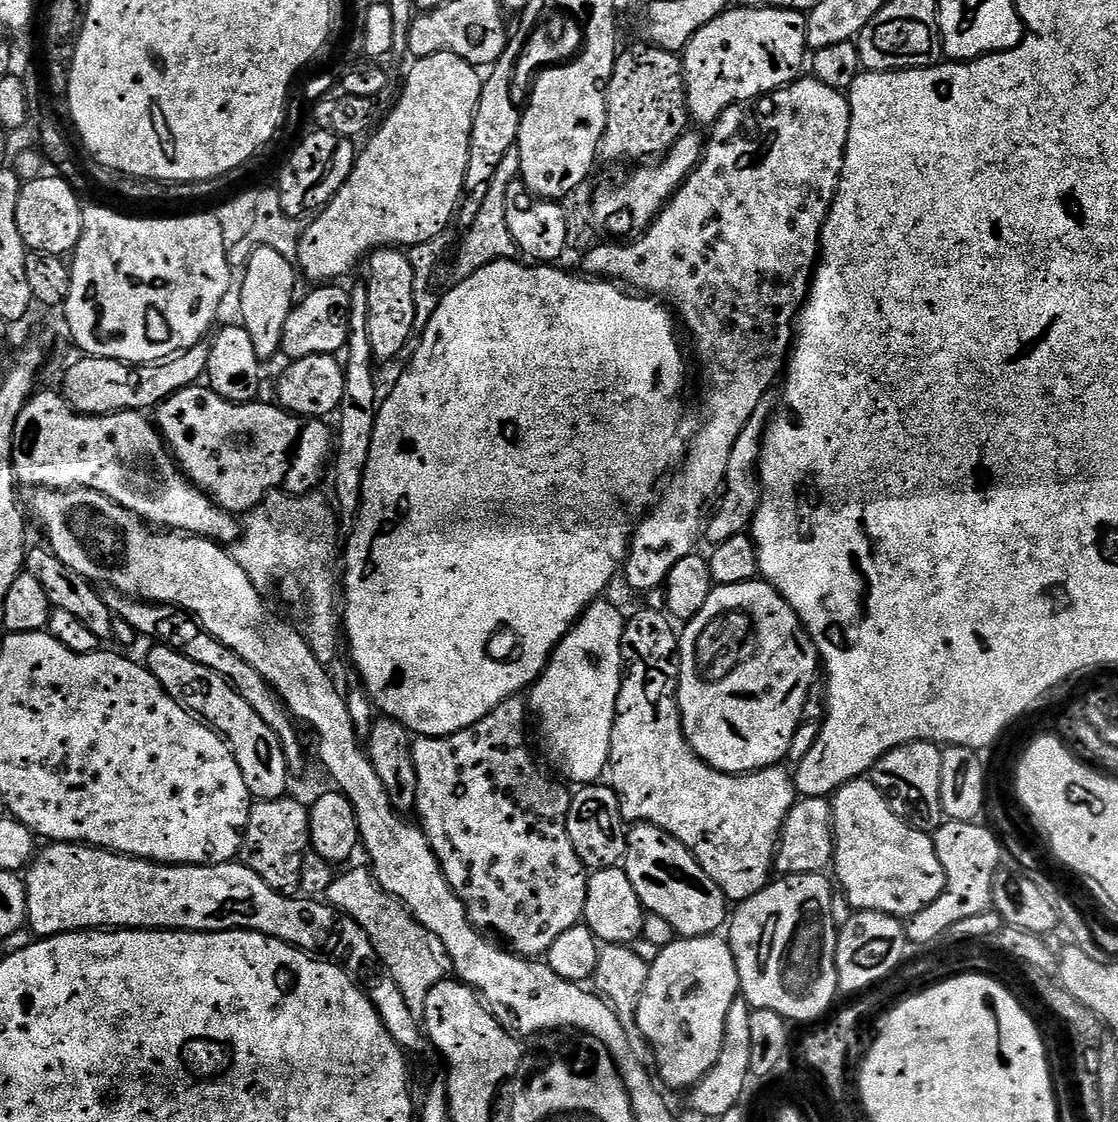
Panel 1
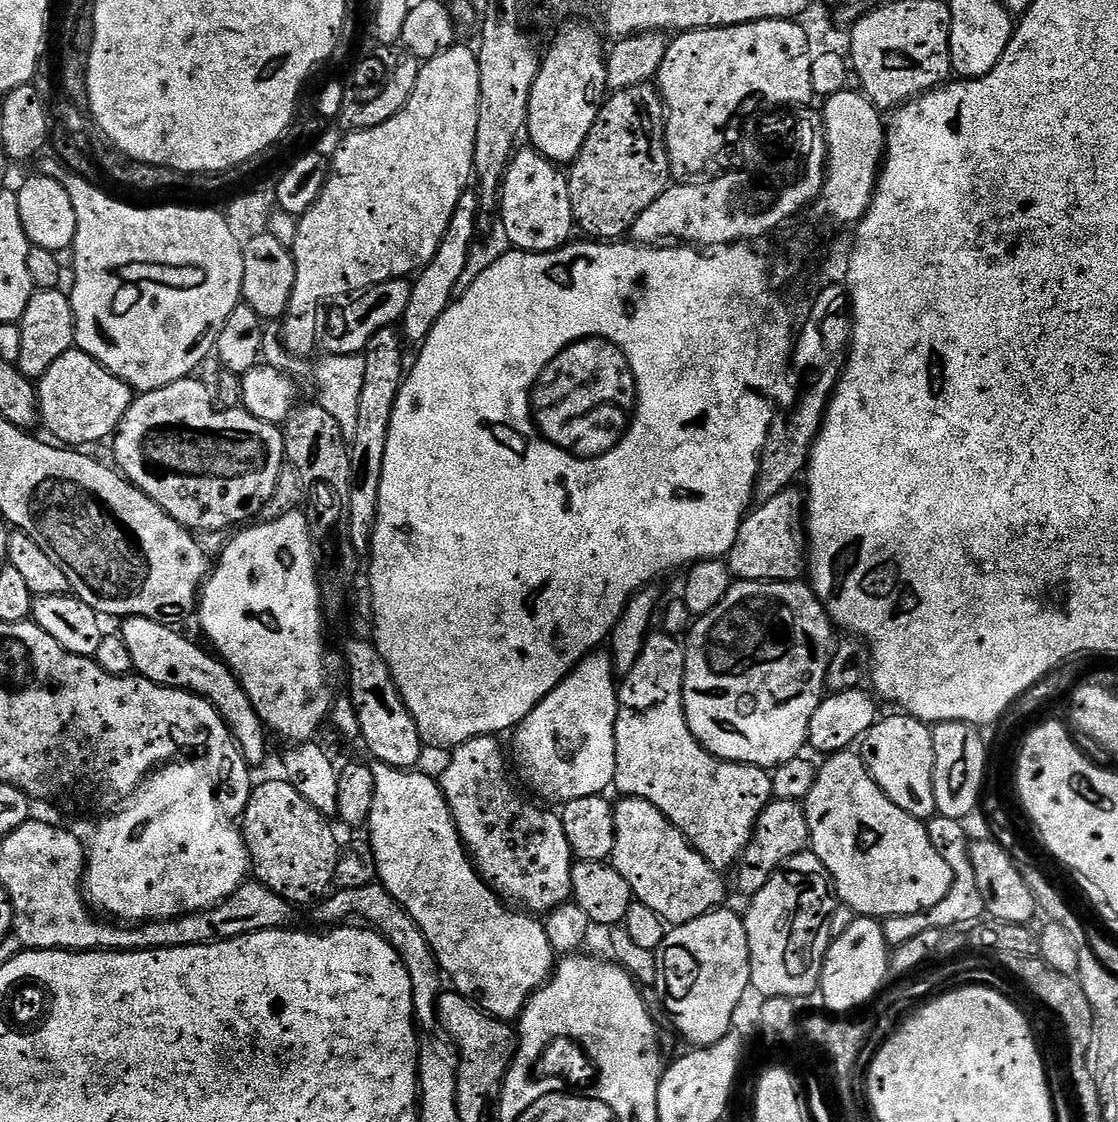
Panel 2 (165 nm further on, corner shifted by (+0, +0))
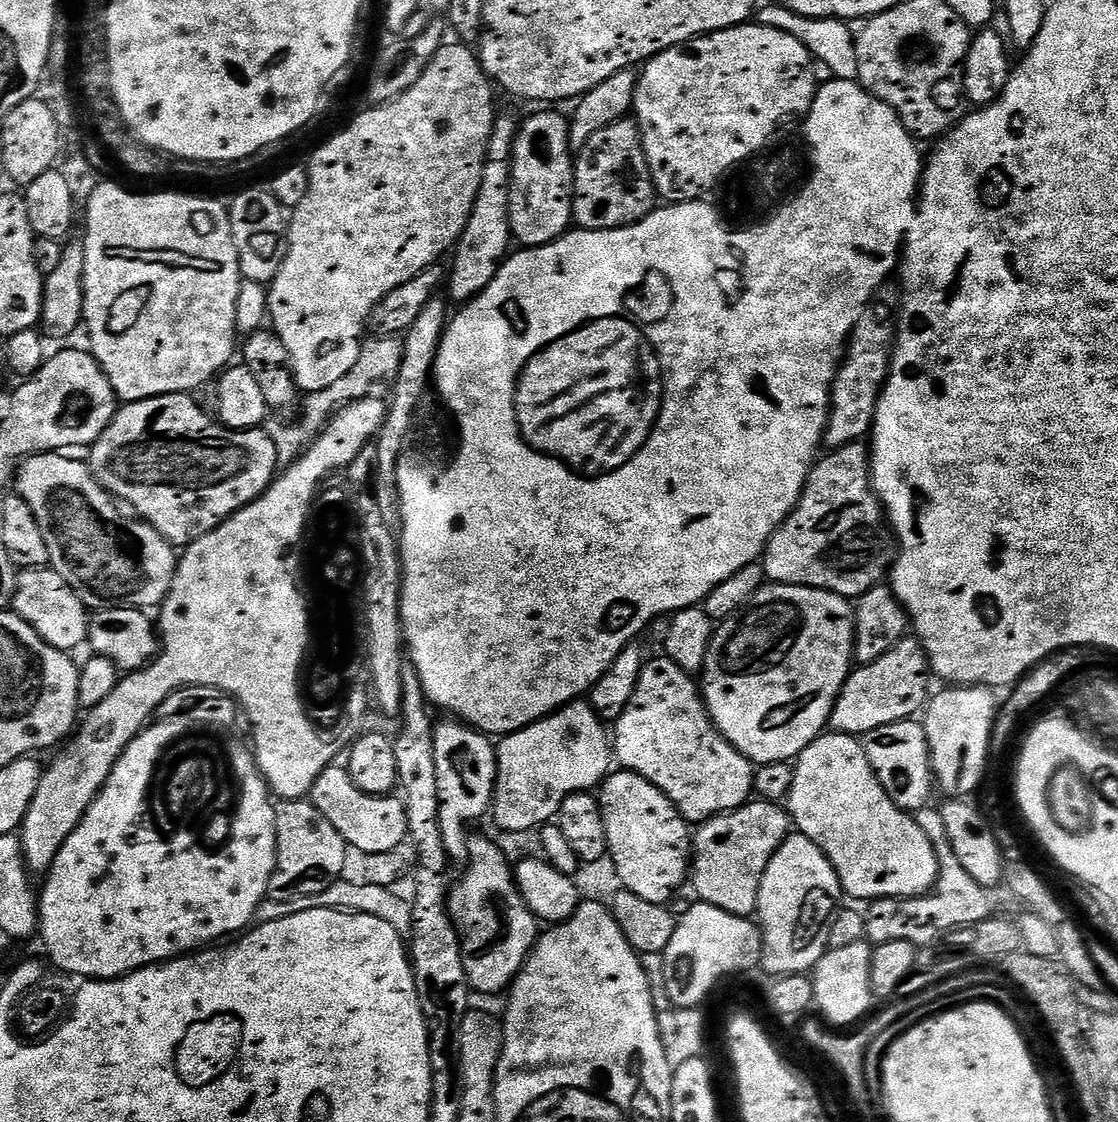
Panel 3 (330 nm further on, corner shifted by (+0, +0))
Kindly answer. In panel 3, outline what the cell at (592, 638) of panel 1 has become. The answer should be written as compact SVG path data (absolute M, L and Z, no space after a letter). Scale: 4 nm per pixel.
M573 702L517 732L509 732L499 741L496 750L496 793L492 795L490 820L504 832L536 830L559 817L562 802L566 802L570 794L599 789L614 764L610 732L604 728L607 728L605 721L596 716L591 703Z

